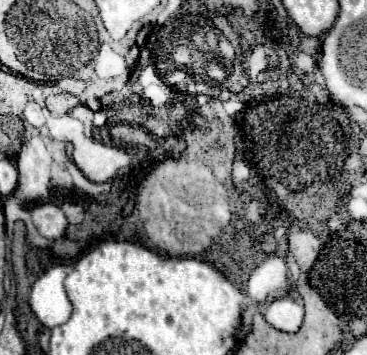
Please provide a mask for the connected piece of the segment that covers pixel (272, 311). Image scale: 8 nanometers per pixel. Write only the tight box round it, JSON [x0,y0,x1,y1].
[264,297,304,333]

